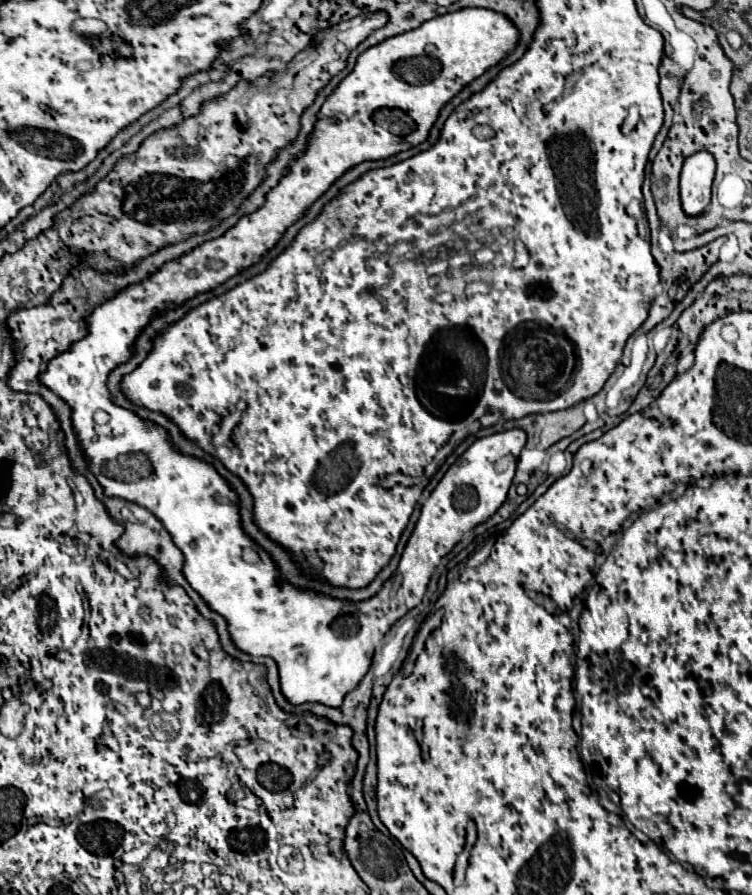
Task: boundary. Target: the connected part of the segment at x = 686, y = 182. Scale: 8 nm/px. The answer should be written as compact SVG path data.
M709 152L689 156L681 172L681 208L687 216L699 216L711 202L715 160Z

